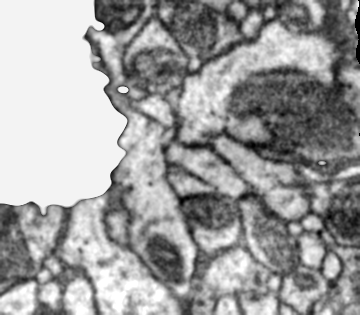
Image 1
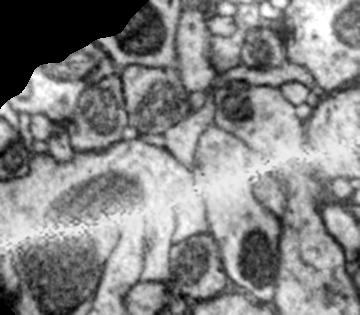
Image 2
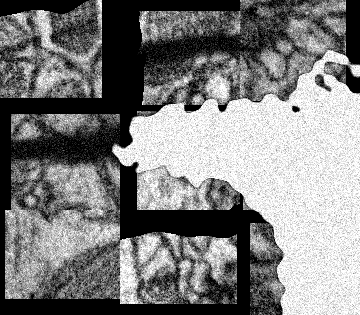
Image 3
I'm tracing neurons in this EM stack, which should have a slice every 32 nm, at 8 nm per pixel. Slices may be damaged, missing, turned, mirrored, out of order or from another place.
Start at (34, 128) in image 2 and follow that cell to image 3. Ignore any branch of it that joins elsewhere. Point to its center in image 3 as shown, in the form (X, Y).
(199, 281)

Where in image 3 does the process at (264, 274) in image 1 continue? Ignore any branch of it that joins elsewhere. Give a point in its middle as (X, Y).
(67, 184)

